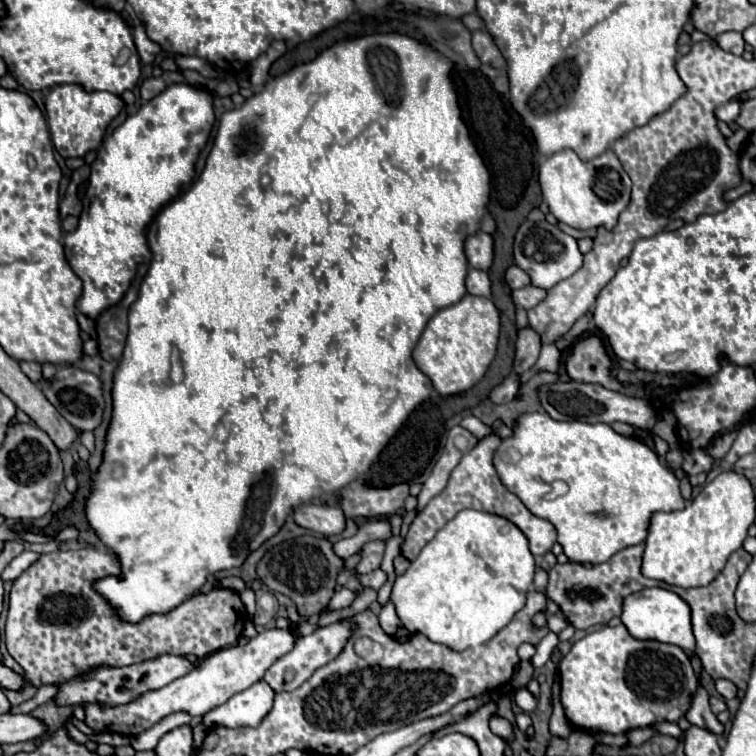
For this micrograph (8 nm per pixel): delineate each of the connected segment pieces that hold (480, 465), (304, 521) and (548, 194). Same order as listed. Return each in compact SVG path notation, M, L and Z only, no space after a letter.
M491 433L491 435L483 437L483 439L479 439L477 445L463 455L463 459L459 461L459 465L453 469L451 479L449 479L445 491L443 491L441 495L437 495L435 499L431 499L431 503L429 503L421 513L417 513L417 517L415 517L413 523L409 525L409 531L407 531L405 541L403 541L403 545L401 545L401 555L403 555L405 559L409 559L409 561L417 559L417 555L419 555L419 551L425 547L425 543L429 543L429 541L435 537L435 533L437 533L439 529L443 529L445 523L451 521L451 519L453 519L459 511L463 511L463 509L477 509L477 511L493 513L493 515L505 517L507 521L515 523L515 525L523 531L523 535L527 537L529 549L531 549L533 555L545 555L545 553L553 547L553 543L555 543L555 539L557 539L555 527L553 527L549 521L535 517L535 515L519 501L519 497L513 495L513 493L509 493L509 491L505 489L505 485L499 481L497 471L495 471L495 467L493 467L493 453L497 451L499 443L501 443L501 437L497 437L495 433Z
M301 505L293 511L293 519L297 525L317 531L325 537L339 535L345 529L345 515L339 507L329 507L329 505Z
M563 149L547 159L541 159L539 185L543 199L557 221L575 229L605 227L611 231L621 211L631 201L631 179L611 149L587 163L581 161L571 149Z

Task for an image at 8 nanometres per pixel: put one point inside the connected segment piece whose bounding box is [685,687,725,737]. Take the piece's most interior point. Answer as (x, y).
(700, 714)

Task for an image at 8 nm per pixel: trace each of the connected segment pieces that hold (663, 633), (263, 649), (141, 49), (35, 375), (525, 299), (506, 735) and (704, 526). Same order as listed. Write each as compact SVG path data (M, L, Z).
M651 587L651 589L643 589L639 593L629 595L623 603L621 621L625 623L627 631L635 639L655 639L661 643L677 645L683 651L691 651L691 653L695 649L695 637L691 631L691 607L687 607L687 601L683 601L673 591Z
M265 629L253 639L249 639L247 645L235 645L227 647L221 651L215 651L213 655L205 657L191 673L185 677L179 677L171 681L167 687L161 687L159 691L147 691L147 695L139 695L135 703L125 703L123 707L105 707L101 709L99 703L89 703L85 707L85 723L95 731L111 731L119 735L139 735L147 729L151 729L155 723L159 723L163 717L183 711L189 713L191 717L201 717L213 707L223 705L227 699L231 699L235 693L245 691L253 683L261 681L265 671L283 657L285 653L291 651L293 647L293 635L289 629Z
M137 23L133 29L133 39L135 39L135 47L139 53L139 61L141 65L149 65L155 61L155 57L159 55L161 47L157 43L153 43L147 35L145 35L145 27L143 23Z
M21 361L21 371L33 381L37 383L41 379L41 365L35 361Z
M527 285L527 287L523 287L523 289L511 291L511 297L513 297L513 303L515 303L517 307L531 309L531 307L535 307L539 301L545 299L545 291L539 289L539 287Z
M493 713L493 715L489 717L489 727L491 727L491 731L493 731L497 737L501 737L507 745L511 745L513 731L515 731L513 723L509 723L509 721L507 721L505 717L501 717L499 713Z
M733 471L717 475L711 483L703 487L703 491L691 501L689 507L681 511L651 515L647 539L643 543L645 547L641 563L643 577L657 579L675 587L705 587L719 575L719 571L723 571L729 555L741 547L743 539L747 537L747 529L753 521L755 521L755 495L751 483L743 475L737 475Z

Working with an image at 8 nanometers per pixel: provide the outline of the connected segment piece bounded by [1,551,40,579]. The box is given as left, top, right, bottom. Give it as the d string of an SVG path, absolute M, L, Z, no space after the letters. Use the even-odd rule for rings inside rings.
M24 551L5 567L5 571L1 573L1 579L15 579L15 577L19 577L21 571L25 571L25 569L27 569L31 563L37 561L39 557L40 554L36 552Z

